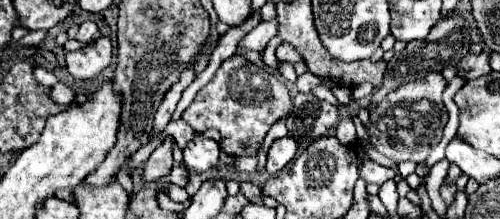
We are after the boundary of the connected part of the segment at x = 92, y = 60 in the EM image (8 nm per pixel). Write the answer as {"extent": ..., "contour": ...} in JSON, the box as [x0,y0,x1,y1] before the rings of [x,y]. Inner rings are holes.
{"extent":[66,36,112,80],"contour":[[[100,36],[92,44],[66,52],[66,66],[74,78],[90,80],[96,78],[112,62],[112,42],[106,36]]]}

